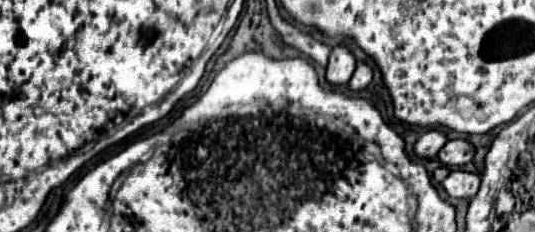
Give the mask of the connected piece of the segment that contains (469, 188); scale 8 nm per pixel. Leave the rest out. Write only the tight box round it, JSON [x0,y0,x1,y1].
[442,171,480,197]

